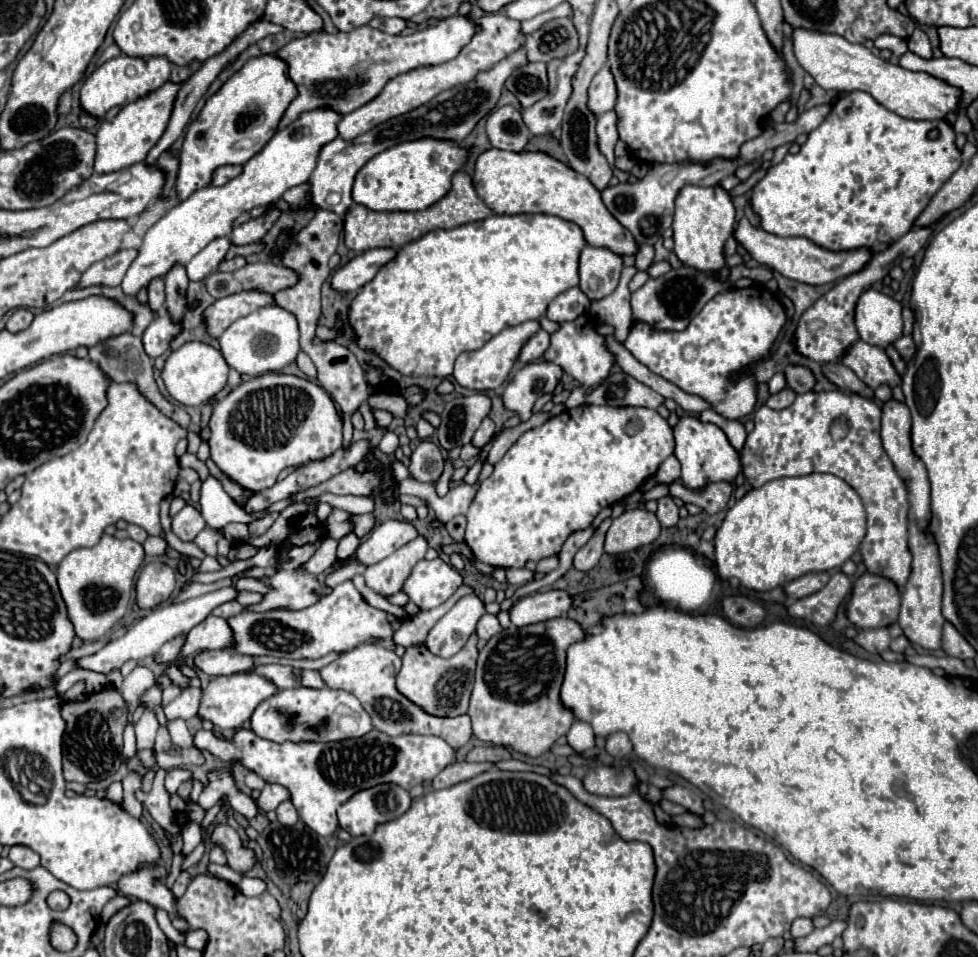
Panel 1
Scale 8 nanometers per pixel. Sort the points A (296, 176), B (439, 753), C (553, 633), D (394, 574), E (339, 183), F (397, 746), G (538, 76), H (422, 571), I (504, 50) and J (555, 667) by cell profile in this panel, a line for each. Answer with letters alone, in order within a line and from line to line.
A
B F
C J
D
E
G
H
I

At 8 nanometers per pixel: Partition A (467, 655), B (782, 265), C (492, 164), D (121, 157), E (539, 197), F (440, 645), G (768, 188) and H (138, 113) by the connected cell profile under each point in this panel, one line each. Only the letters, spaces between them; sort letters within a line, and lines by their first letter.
A
B
C E
D H
F
G

